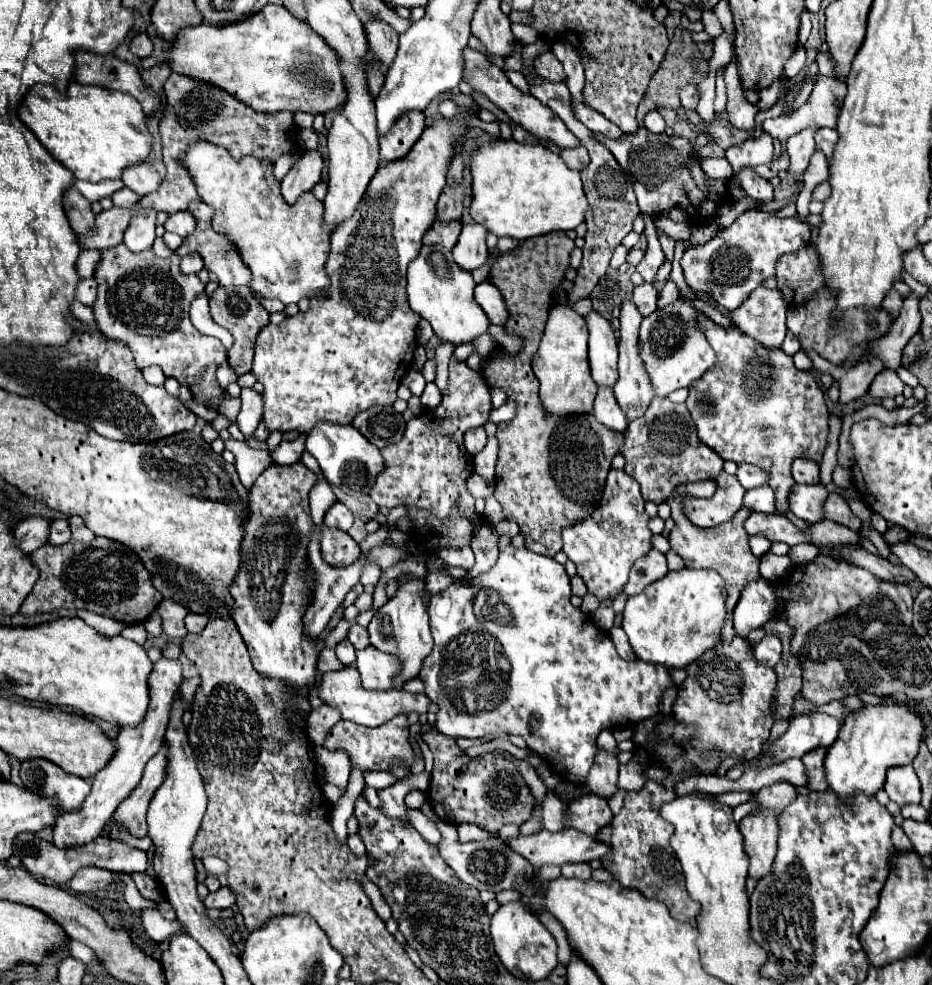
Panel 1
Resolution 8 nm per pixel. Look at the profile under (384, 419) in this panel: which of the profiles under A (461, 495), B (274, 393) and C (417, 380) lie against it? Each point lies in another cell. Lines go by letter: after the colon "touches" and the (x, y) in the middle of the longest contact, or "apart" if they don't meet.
A: touches (399, 440)
B: touches (370, 407)
C: apart

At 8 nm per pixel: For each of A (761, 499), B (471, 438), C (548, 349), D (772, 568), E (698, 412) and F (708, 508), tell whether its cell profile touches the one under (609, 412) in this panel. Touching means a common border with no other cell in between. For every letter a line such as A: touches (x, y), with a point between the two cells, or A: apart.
A: apart
B: apart
C: touches (594, 399)
D: apart
E: apart
F: apart

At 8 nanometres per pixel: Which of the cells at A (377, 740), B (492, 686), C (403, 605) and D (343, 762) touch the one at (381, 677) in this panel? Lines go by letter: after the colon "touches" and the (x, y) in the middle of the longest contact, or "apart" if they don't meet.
A: apart
B: apart
C: touches (394, 656)
D: apart

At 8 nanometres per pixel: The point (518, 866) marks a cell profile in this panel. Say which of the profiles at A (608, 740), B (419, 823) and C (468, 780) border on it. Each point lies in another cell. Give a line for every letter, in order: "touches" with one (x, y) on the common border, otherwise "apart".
A: apart
B: touches (439, 832)
C: touches (447, 821)

